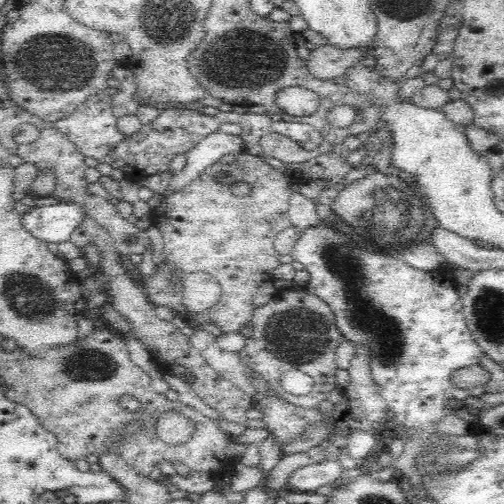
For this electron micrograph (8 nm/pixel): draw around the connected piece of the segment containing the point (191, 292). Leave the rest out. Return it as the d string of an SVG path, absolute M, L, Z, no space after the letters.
M190 273L184 281L184 305L191 312L208 310L220 297L220 285L206 273Z

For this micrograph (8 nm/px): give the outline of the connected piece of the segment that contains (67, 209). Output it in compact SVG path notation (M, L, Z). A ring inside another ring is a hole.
M59 202L31 207L29 211L20 214L20 223L30 235L48 244L60 244L69 240L84 214L84 209L76 203Z

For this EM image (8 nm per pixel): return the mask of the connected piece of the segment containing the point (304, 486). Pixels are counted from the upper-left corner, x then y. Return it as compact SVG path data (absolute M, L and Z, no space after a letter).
M339 461L308 465L294 471L288 478L285 491L311 494L318 488L340 481L344 468Z

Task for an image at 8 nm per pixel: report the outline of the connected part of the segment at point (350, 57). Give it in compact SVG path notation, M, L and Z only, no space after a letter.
M312 47L311 54L306 60L309 74L318 80L334 80L343 76L348 68L359 61L361 53L358 50L348 50L348 52L338 48Z

